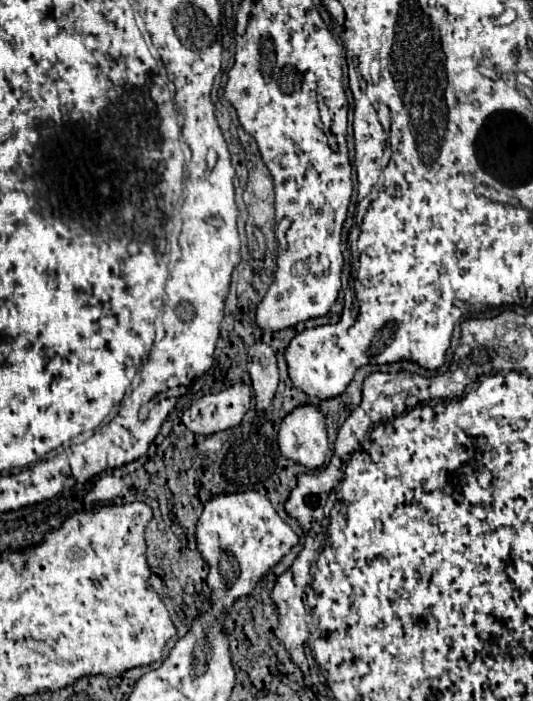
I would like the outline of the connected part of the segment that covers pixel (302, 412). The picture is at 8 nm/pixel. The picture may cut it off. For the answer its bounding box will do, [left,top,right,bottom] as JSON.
[278,404,328,468]

